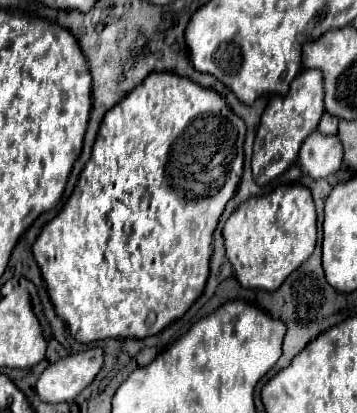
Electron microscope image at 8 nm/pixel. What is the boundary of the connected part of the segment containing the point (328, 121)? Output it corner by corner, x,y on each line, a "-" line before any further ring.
323,114
321,122
319,122
319,128
317,128
321,134
337,134
337,118
331,116
331,114

